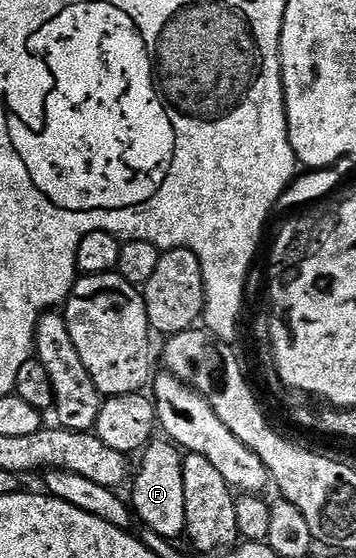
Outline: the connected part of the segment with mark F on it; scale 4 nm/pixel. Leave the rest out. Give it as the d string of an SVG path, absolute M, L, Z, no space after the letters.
M154 438L149 441L148 446L140 453L139 459L141 459L141 469L138 470L137 477L135 477L136 472L132 477L132 480L134 480L131 508L136 519L144 527L161 535L165 540L173 542L177 540L176 536L184 537L186 535L185 523L187 522L187 494L183 494L182 449L168 439Z

